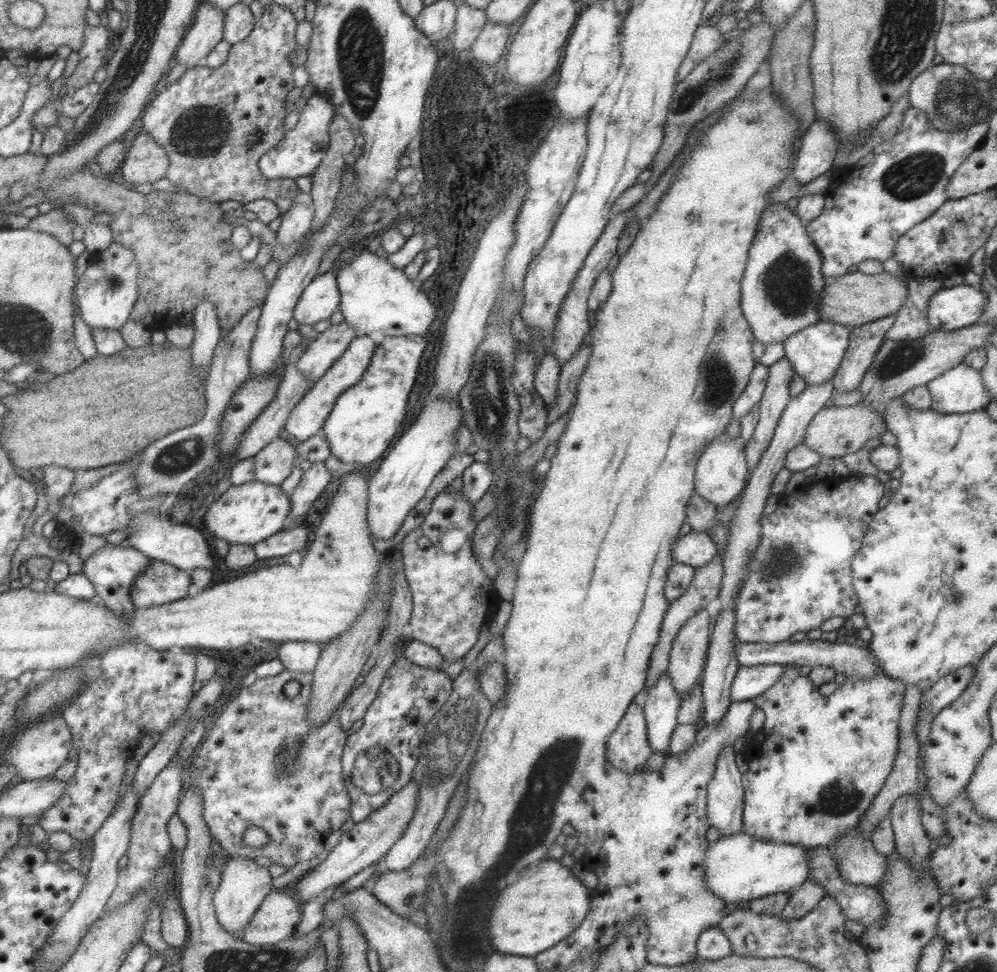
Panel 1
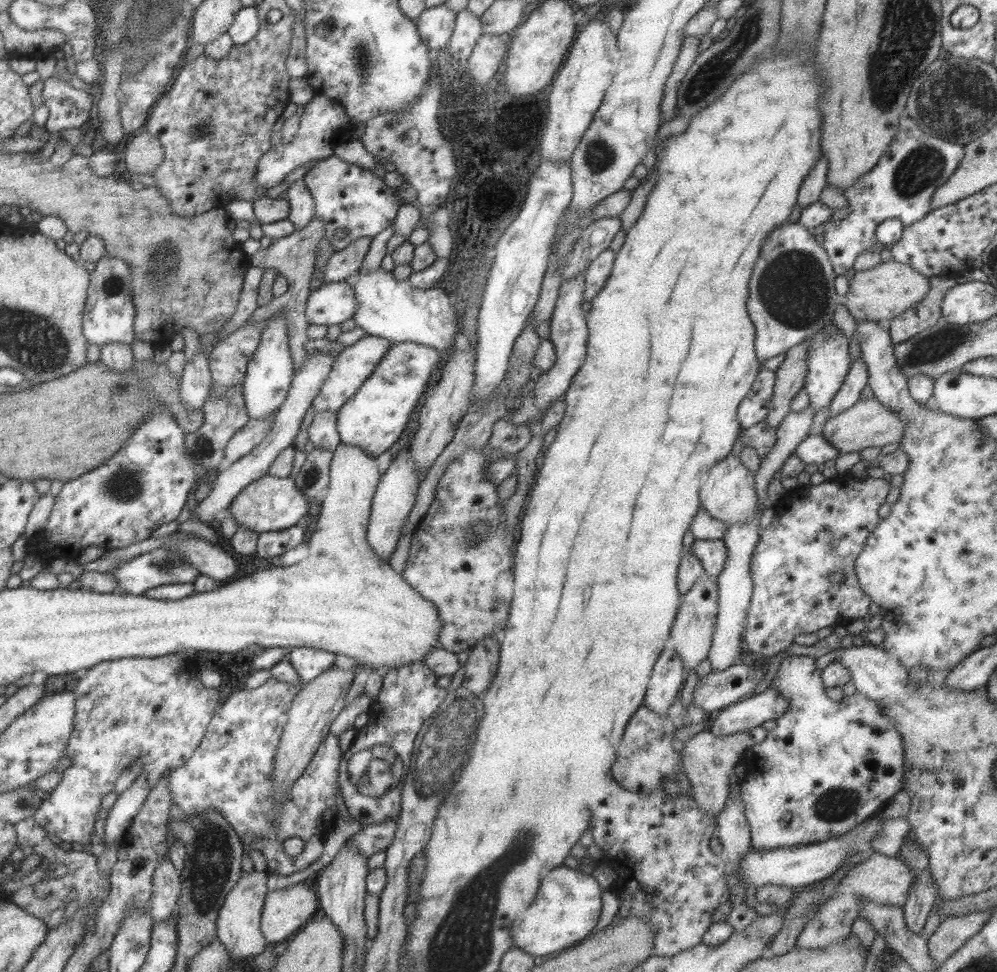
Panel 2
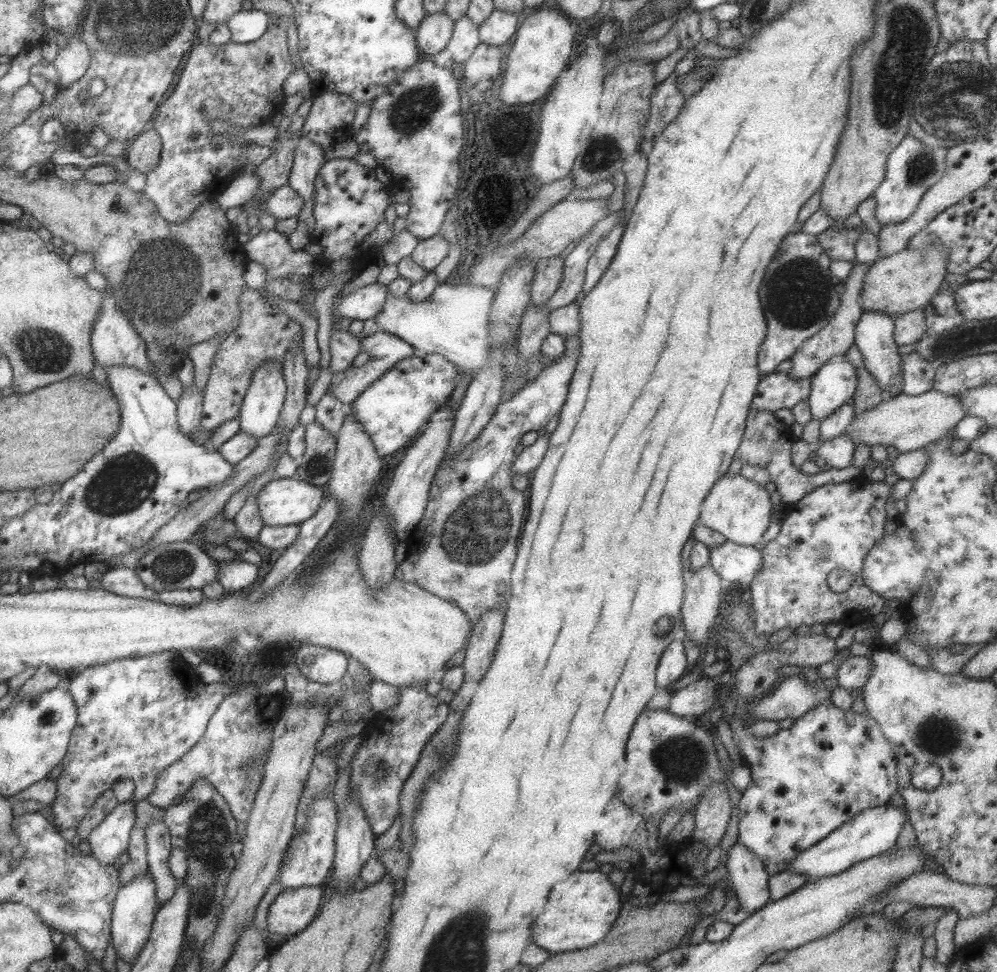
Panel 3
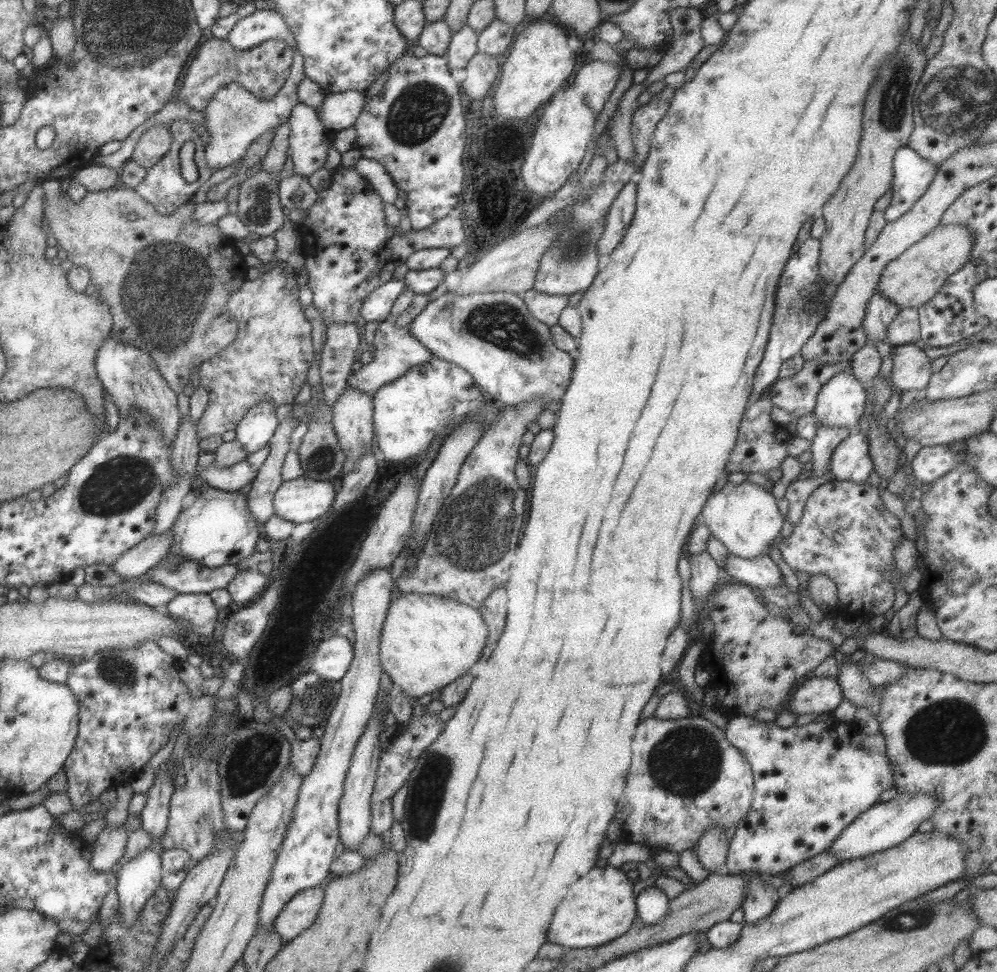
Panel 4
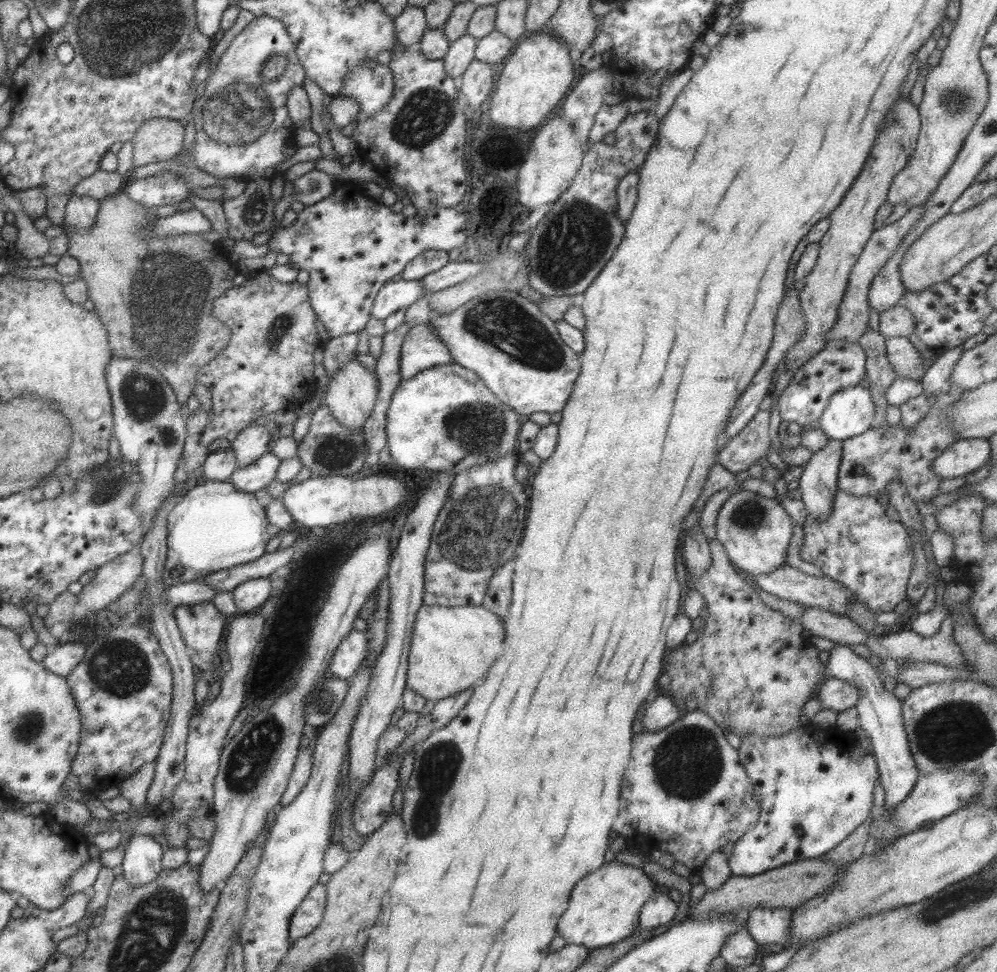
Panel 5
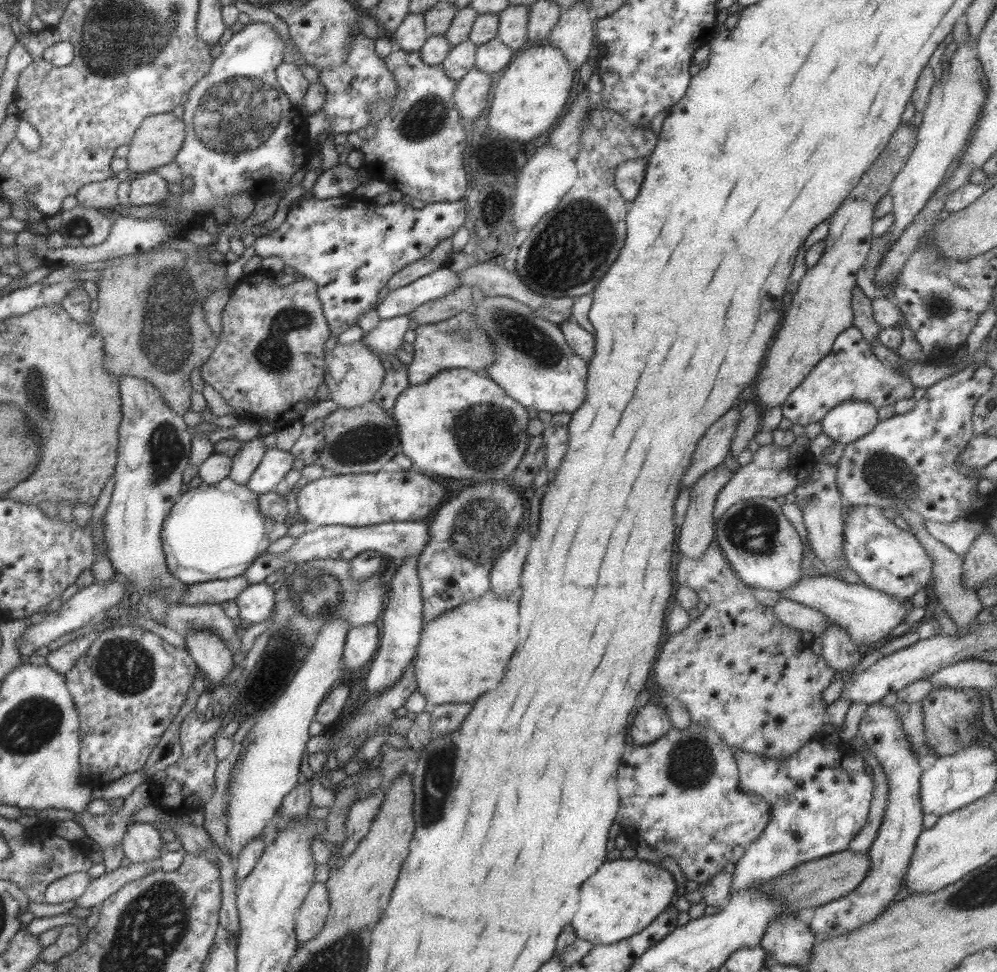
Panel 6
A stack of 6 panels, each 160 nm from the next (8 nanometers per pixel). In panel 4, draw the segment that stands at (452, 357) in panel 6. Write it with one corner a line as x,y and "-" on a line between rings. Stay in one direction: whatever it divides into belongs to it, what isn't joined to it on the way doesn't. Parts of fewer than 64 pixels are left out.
387,316
374,331
373,358
365,365
357,365
347,377
346,386
373,394
384,384
403,376
409,368
424,363
432,354
406,328
398,327
393,316

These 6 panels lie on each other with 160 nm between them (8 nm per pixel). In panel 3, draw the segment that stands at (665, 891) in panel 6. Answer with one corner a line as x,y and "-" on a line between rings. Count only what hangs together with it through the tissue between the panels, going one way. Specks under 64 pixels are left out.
573,872
567,880
553,884
543,912
531,924
531,942
550,954
576,951
595,944
612,927
613,921
620,911
620,896
619,889
617,890
612,884
609,884
607,874
601,874
601,872

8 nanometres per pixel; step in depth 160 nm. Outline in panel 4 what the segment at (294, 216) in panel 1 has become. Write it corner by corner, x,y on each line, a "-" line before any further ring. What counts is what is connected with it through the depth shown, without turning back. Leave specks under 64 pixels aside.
297,102
293,106
287,122
293,172
309,177
324,167
331,136
319,123
316,110
303,103

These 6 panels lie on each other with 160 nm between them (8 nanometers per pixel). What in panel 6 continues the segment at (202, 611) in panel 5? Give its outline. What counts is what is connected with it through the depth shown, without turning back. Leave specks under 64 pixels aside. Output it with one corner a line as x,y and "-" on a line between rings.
191,628
184,634
184,646
199,672
205,675
208,692
221,686
221,680
233,667
232,652
209,628

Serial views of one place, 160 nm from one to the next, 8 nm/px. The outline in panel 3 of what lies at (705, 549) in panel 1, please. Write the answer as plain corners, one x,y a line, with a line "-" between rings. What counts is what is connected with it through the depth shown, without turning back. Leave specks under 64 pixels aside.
727,540
710,548
708,556
708,566
726,585
745,585
753,575
761,572
761,562
760,550

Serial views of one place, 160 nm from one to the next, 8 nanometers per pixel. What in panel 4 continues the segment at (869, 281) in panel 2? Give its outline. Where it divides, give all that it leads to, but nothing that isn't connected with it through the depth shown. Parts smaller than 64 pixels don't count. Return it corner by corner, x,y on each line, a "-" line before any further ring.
937,225
921,240
906,248
899,256
885,264
876,292
899,309
918,309
933,298
945,279
959,270
967,260
973,244
972,232
961,225

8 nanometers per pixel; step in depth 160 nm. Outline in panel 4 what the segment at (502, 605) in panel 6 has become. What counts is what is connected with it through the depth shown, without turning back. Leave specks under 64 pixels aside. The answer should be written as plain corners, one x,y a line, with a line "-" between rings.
401,593
388,604
377,658
395,689
415,699
440,691
478,664
485,634
487,627
478,609
449,598

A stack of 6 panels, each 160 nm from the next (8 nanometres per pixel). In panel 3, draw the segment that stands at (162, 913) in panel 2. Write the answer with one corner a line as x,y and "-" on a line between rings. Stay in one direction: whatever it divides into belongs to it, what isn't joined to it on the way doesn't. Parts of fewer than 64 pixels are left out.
152,820
145,829
147,872
155,885
156,902
165,904
176,892
176,879
169,870
168,856
172,851
170,835
161,820

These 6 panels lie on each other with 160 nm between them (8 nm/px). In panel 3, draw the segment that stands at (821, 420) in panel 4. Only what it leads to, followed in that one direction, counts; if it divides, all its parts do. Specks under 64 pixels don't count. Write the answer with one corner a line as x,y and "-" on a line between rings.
844,354
832,356
822,365
817,373
811,376
810,391
806,396
812,418
820,421
837,410
844,402
852,399
858,383
856,370

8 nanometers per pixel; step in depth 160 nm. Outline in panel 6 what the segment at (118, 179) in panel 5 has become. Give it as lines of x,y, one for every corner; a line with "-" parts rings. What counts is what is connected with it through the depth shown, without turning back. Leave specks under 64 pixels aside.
115,176
100,181
80,186
74,197
81,206
91,207
107,212
108,210
120,209
115,191
119,186
119,181

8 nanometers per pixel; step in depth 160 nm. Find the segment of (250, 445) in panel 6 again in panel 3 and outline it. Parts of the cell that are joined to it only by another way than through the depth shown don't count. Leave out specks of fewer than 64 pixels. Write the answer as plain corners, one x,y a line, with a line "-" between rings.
267,360
257,367
238,412
240,430
260,439
276,426
284,398
286,384
282,366

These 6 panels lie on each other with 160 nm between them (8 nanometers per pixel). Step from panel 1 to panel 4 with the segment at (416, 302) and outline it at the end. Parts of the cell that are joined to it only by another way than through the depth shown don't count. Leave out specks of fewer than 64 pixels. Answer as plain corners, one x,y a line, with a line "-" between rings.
491,290
484,293
474,292
456,295
445,294
429,301
425,308
413,318
407,328
431,354
441,360
463,368
473,382
497,405
559,401
563,396
573,372
574,356
557,348
550,339
549,326
535,320
527,310
521,295
512,292

